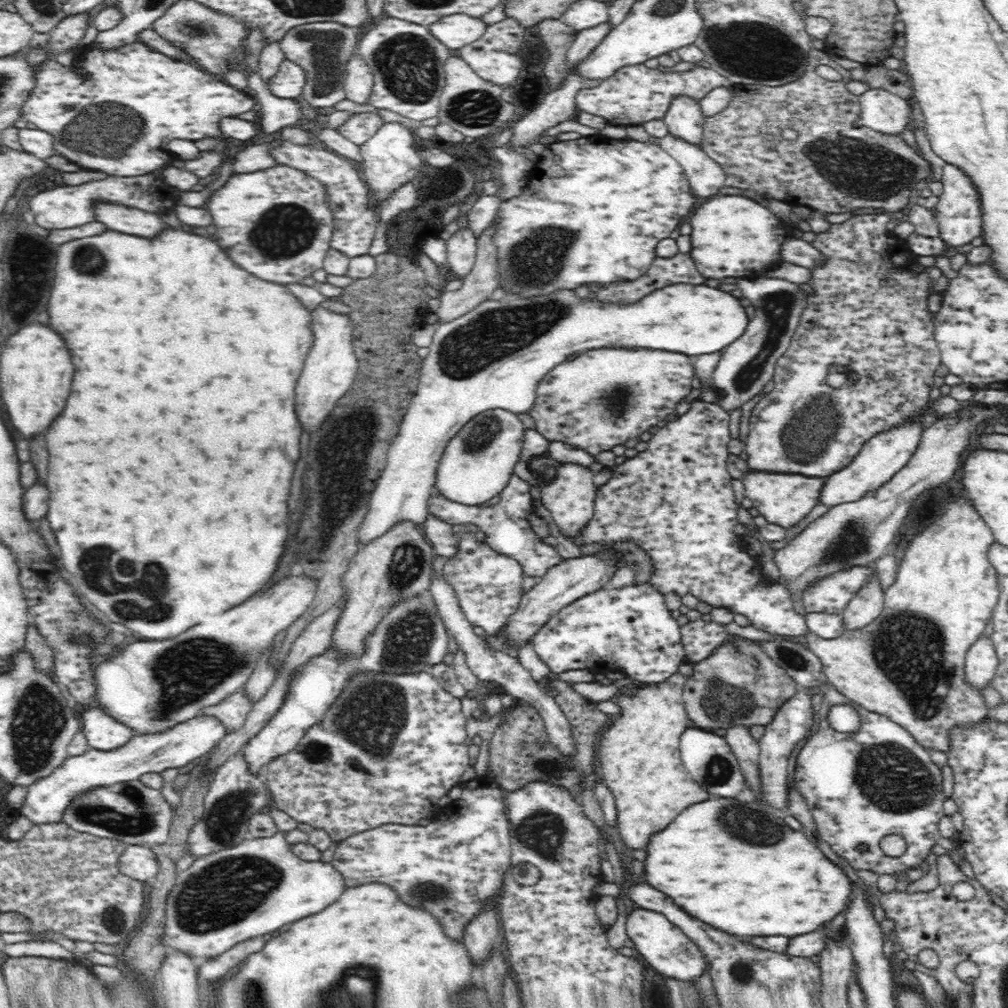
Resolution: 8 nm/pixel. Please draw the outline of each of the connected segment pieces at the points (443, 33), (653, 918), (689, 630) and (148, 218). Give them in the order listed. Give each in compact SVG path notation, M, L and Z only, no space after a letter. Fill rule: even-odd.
M451 14L444 16L427 26L434 37L450 50L458 50L475 40L478 40L488 25L481 17L474 17L468 14Z
M638 907L627 916L626 933L634 941L636 950L644 956L644 960L662 972L666 978L676 978L676 980L688 980L695 982L706 970L706 957L699 947L692 940L688 940L682 932L666 920L658 912L648 912L648 910Z
M702 619L684 624L681 635L687 661L692 663L708 658L722 642L732 638L732 635L724 630L723 624Z
M97 203L102 206L96 208L96 220L106 224L110 230L132 234L132 236L156 236L164 230L166 223L157 214L144 212L137 208L122 206L121 204Z

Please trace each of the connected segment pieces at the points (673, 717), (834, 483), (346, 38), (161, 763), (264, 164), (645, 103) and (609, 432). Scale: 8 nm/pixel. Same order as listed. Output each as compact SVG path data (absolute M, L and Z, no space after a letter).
M676 672L664 683L653 684L652 687L639 688L634 696L624 696L620 704L620 716L612 724L610 732L602 735L598 744L598 774L599 778L614 794L616 808L618 808L618 834L622 836L624 844L632 850L646 848L650 838L664 830L684 808L698 804L702 800L708 800L712 796L704 787L694 782L688 772L682 768L680 756L678 756L678 736L682 734L682 728L692 726L686 716L683 701L683 690L687 677Z
M919 410L911 413L910 417L903 418L898 425L875 433L861 446L858 456L850 462L850 465L827 476L820 502L830 508L837 504L858 500L866 496L866 492L880 488L894 476L894 473L908 464L910 458L916 453L922 433L925 431L924 426L920 423L922 414Z
M313 22L290 28L279 42L286 59L298 65L305 74L301 100L307 108L333 107L345 98L347 62L356 53L359 32L355 28L331 22Z
M198 715L164 732L134 734L127 743L113 751L92 748L79 756L68 756L50 773L50 776L37 780L27 788L28 793L20 808L20 814L34 826L63 823L66 808L84 792L100 786L112 786L118 782L140 780L142 775L161 773L166 768L180 768L194 759L206 756L226 735L227 730L218 719Z
M265 142L262 144L252 144L250 148L244 148L242 152L237 152L233 169L236 174L246 174L246 172L256 172L276 166L274 158L270 158L270 151L281 142Z
M635 64L619 68L596 87L578 90L575 104L577 110L601 116L609 125L631 127L664 118L675 99L688 98L699 103L710 90L720 88L722 84L728 84L724 72L720 76L718 71L699 65L684 72L662 72Z
M628 348L590 350L551 368L540 380L537 402L527 413L536 421L535 428L544 438L581 448L594 457L601 452L612 451L613 446L624 444L629 438L644 434L651 426L661 426L670 419L678 401L686 398L693 389L694 374L695 368L692 368L688 356L672 352Z

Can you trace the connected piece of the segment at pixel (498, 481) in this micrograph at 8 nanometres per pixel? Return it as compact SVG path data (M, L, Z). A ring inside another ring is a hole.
M490 409L471 418L451 437L438 462L435 487L446 499L460 504L484 504L493 499L514 475L525 435L516 413Z

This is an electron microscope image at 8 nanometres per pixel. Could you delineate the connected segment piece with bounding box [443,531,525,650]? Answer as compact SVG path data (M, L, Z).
M462 531L459 535L458 554L446 561L443 575L454 587L458 605L466 619L473 626L483 628L490 638L498 638L507 650L513 650L512 641L508 640L504 628L508 626L509 618L516 612L524 594L522 579L525 575L522 567L514 559L499 555L487 544L482 544L473 531Z

